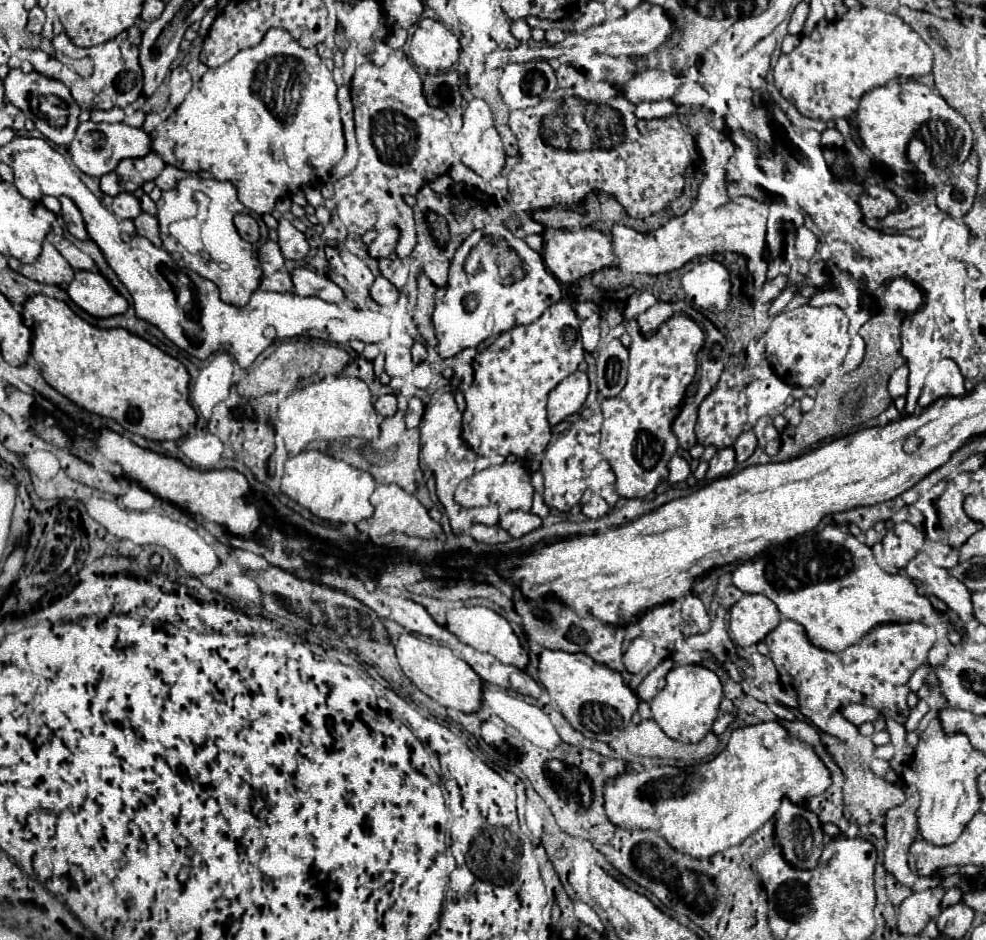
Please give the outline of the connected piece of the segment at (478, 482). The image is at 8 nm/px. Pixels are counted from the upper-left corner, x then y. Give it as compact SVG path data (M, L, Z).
M517 462L517 464L503 464L503 466L489 466L477 474L473 474L471 478L463 480L455 494L453 500L463 506L463 508L477 508L477 506L487 506L487 504L497 504L501 510L509 512L509 510L529 510L531 506L531 496L533 496L533 488L529 484L529 472L525 470L525 462Z

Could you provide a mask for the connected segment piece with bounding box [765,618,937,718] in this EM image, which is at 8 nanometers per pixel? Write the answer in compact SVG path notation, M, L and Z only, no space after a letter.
M783 618L781 624L765 638L765 642L781 676L791 676L803 706L817 710L821 716L829 716L845 702L859 702L877 710L885 710L897 718L901 704L907 704L907 680L921 664L925 664L927 652L937 642L937 632L933 626L917 622L885 624L871 630L857 644L847 646L843 652L831 654L815 648L805 638L805 632L799 624Z

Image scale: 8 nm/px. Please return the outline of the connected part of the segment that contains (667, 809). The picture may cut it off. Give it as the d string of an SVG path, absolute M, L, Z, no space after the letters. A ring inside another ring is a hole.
M767 722L733 730L725 750L709 762L699 764L699 770L693 768L693 772L687 772L685 768L653 766L651 770L623 770L621 774L615 774L609 778L609 782L605 782L603 806L605 816L617 828L653 830L671 848L695 860L703 860L751 838L771 816L777 814L781 800L789 798L789 802L801 804L803 800L823 794L827 786L829 772L813 754L813 750L807 744L791 738L777 722Z

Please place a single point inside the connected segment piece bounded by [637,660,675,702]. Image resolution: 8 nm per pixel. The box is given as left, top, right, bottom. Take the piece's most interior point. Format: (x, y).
(655, 682)

